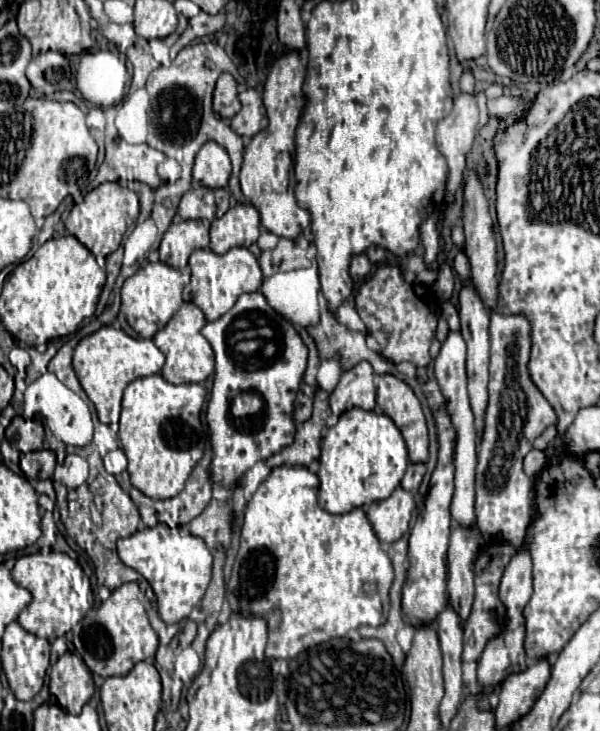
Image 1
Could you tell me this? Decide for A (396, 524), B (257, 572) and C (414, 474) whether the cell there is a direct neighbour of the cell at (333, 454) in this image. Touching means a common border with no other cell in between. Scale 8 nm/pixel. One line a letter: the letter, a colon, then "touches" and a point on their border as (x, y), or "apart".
A: touches (383, 499)
B: touches (327, 510)
C: touches (403, 475)

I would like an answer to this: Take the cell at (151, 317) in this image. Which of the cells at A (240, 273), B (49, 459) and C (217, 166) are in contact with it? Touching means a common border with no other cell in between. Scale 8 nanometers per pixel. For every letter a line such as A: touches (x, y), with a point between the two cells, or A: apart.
A: touches (190, 276)
B: apart
C: apart

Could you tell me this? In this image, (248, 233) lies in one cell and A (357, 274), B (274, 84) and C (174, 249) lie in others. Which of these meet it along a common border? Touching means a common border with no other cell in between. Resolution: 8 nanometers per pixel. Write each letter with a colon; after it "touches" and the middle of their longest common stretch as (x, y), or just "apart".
A: apart
B: touches (257, 212)
C: touches (209, 235)

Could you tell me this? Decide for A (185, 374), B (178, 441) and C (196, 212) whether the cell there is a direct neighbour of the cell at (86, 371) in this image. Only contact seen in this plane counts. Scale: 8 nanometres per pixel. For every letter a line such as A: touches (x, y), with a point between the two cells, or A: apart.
A: touches (161, 352)
B: touches (125, 389)
C: apart

